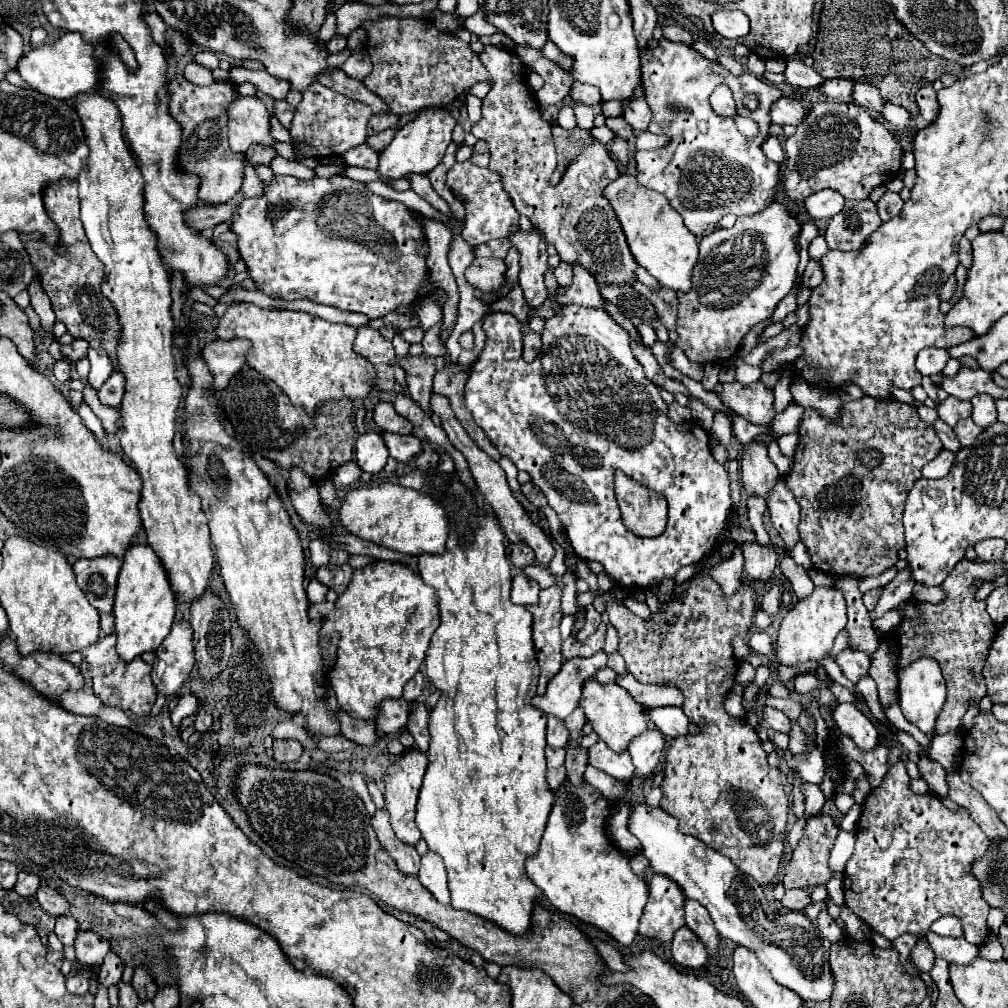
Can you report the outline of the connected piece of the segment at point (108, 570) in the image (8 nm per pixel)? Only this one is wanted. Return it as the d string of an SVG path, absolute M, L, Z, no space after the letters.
M108 555L108 559L78 559L74 563L78 587L100 613L112 613L120 567L122 561L112 559L112 555Z

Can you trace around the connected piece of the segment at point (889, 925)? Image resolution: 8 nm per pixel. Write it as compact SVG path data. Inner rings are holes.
M898 761L896 765L892 765L882 785L870 791L862 807L862 817L856 825L856 849L844 869L846 907L852 913L856 913L862 921L866 921L876 933L884 935L890 941L894 941L904 933L924 937L924 933L938 917L952 913L962 923L964 939L968 943L982 945L988 937L986 917L990 907L982 899L980 885L972 875L970 865L974 859L984 855L984 851L990 845L990 839L974 823L974 819L970 819L966 809L950 811L942 805L938 797L930 793L914 795L908 789L908 783L910 777L906 773L906 767L902 761Z

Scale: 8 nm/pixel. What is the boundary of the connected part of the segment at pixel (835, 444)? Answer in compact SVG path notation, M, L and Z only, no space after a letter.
M862 397L858 401L842 403L838 421L820 417L816 409L808 407L798 435L794 465L786 477L786 485L800 503L800 539L806 545L814 567L830 575L850 577L880 575L888 567L894 567L898 551L906 547L902 511L908 491L914 487L916 479L922 477L922 467L942 449L934 427L920 419L916 405L900 401L880 403L874 397Z

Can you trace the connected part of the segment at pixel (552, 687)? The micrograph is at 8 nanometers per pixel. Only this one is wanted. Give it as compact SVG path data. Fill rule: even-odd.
M606 653L594 654L590 659L570 659L564 661L560 673L550 679L548 689L542 699L532 699L532 705L544 713L558 719L566 719L578 705L582 695L582 685L588 677L596 675L600 667L606 667Z

